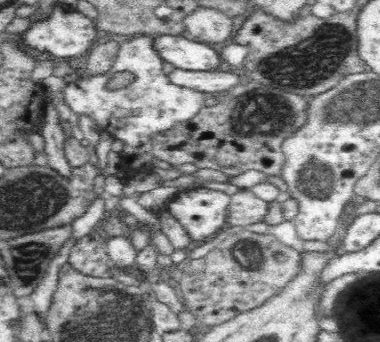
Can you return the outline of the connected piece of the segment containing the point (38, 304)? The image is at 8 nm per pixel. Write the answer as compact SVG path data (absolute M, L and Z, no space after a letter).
M73 239L66 244L65 248L59 250L59 254L49 263L47 274L43 276L41 282L35 288L35 292L31 294L31 298L33 298L33 312L37 314L37 318L41 318L41 324L46 321L45 318L51 306L53 294L57 290L60 270L67 262L67 258L69 258L72 244Z

